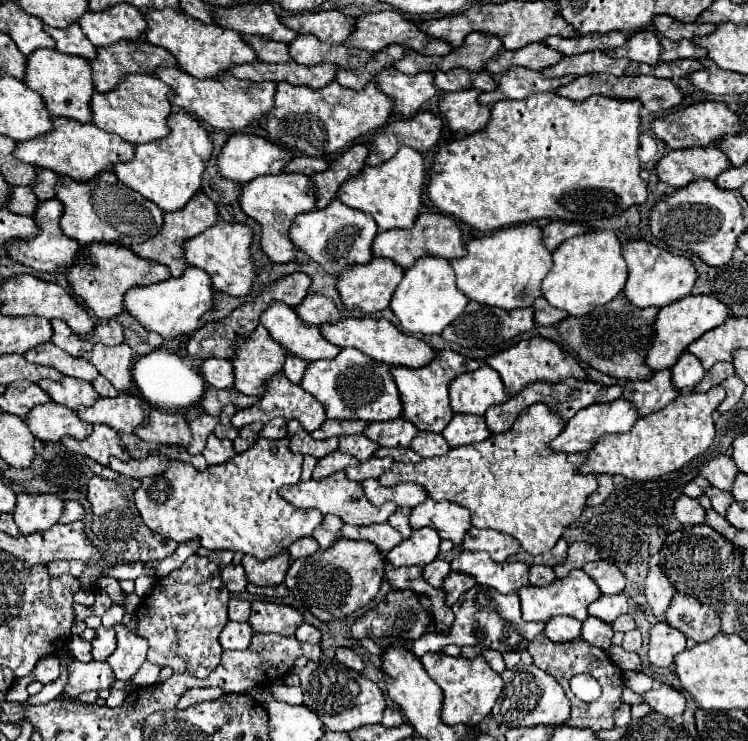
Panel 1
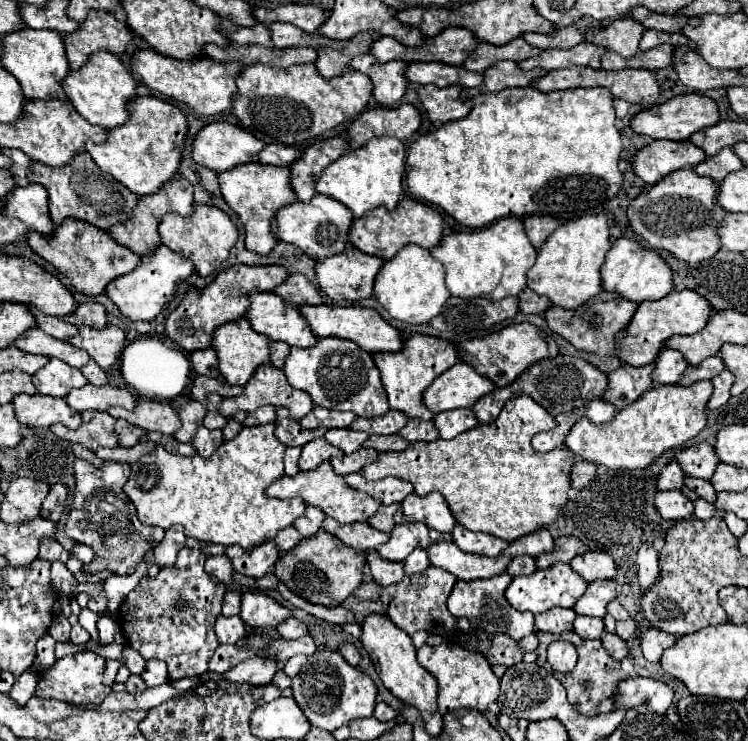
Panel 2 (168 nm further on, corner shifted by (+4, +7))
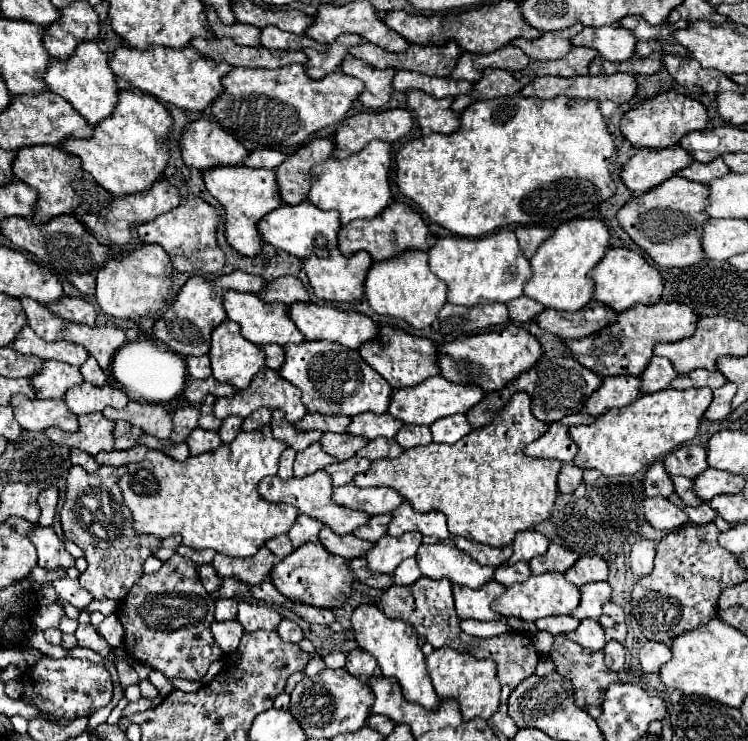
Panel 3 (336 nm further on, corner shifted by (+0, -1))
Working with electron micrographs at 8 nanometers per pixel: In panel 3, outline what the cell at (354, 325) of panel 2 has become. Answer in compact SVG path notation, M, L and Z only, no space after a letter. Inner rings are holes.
M292 303L288 307L290 319L294 321L294 325L300 329L300 333L310 339L310 341L320 341L320 339L330 339L336 341L344 347L350 349L358 349L362 343L366 343L368 339L376 339L378 337L378 327L372 323L370 317L356 313L356 311L344 311L338 309L336 305L316 305L316 303Z

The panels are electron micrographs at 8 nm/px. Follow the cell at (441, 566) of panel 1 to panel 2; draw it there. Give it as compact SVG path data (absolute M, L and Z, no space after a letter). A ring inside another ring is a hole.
M414 549L414 553L410 553L410 557L406 557L406 561L404 561L406 575L422 573L422 571L426 571L428 565L430 565L430 559L424 549Z

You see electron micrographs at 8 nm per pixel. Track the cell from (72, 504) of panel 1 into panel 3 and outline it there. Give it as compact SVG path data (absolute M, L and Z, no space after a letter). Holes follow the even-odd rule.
M54 487L44 489L44 491L38 495L38 505L40 505L40 509L42 509L42 515L40 515L38 525L42 525L42 527L52 525L54 513L56 513L56 503L58 503L58 489L54 489Z

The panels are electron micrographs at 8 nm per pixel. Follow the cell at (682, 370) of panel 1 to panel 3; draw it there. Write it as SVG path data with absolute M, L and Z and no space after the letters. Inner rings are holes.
M652 357L644 373L640 375L642 393L656 393L670 387L670 381L676 377L676 369L666 357Z

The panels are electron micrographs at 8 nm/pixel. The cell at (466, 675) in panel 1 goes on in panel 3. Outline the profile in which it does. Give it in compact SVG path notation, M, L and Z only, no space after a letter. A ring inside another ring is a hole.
M450 647L436 649L426 657L428 675L440 699L456 699L464 721L474 717L490 719L500 707L500 683L496 679L496 663L490 659L476 659L470 653L460 653Z

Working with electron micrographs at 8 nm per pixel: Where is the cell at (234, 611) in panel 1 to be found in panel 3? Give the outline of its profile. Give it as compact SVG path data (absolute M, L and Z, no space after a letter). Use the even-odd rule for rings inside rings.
M216 599L216 621L236 619L238 603L232 599Z

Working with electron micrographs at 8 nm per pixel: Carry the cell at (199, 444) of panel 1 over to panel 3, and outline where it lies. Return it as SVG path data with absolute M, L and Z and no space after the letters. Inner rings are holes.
M182 407L182 409L176 409L172 413L172 423L174 423L174 429L170 433L170 441L174 443L184 443L188 433L198 427L198 417L200 417L200 411L196 407Z

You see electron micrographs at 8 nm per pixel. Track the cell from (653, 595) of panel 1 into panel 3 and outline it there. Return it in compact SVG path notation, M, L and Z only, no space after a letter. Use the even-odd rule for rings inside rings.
M638 539L632 545L632 551L630 551L630 569L632 569L634 575L642 577L642 575L650 573L652 565L654 565L654 551L656 551L656 541Z

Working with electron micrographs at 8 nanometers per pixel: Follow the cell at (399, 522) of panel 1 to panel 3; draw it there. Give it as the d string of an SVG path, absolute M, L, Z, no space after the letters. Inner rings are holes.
M390 513L386 515L374 515L370 517L370 521L358 529L354 529L352 533L360 539L366 539L366 541L378 541L384 533L386 533L386 525L390 523Z

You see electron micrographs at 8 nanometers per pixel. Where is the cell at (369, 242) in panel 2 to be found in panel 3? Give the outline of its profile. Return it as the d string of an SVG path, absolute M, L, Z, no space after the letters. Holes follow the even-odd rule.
M392 201L374 219L368 219L368 221L358 219L358 221L352 221L348 225L342 225L342 229L338 233L338 249L344 257L354 255L356 251L366 251L366 253L370 253L372 261L386 261L390 257L400 255L406 249L428 251L426 239L428 239L428 227L422 221L422 217L408 203Z

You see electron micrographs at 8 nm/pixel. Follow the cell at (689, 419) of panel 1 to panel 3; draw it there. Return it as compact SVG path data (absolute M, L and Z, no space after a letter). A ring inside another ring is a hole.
M672 387L640 395L634 403L622 409L610 409L596 417L590 425L574 425L568 429L578 445L574 465L582 469L598 469L602 475L634 475L650 467L658 455L668 455L676 447L694 439L700 419L712 403L710 389L676 391Z

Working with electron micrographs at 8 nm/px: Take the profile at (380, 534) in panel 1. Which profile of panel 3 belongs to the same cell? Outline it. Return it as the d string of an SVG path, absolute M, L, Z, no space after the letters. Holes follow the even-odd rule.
M322 527L320 535L318 535L318 541L332 553L332 555L340 555L344 557L346 561L352 561L356 557L364 557L366 551L372 547L370 541L364 541L364 539L358 539L354 535L336 535L332 533L330 527Z

